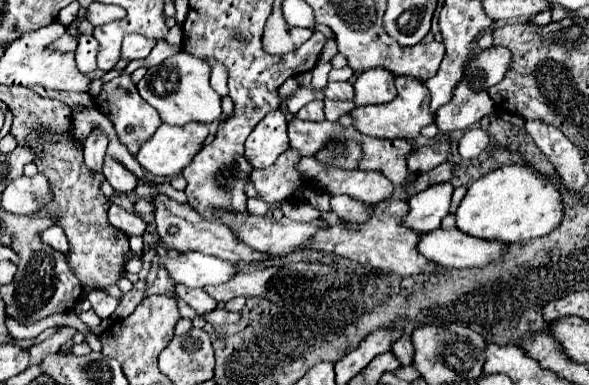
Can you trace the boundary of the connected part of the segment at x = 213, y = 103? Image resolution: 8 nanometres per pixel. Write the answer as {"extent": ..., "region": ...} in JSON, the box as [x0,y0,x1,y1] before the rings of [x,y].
{"extent":[137,52,221,124],"region":[[[177,52],[175,56],[167,58],[159,66],[147,70],[147,74],[137,84],[141,98],[151,104],[163,122],[167,124],[187,124],[187,122],[201,122],[211,124],[221,116],[221,96],[209,84],[211,68],[205,60],[195,58],[187,52]]]}

